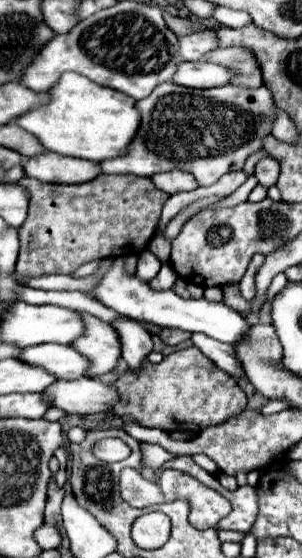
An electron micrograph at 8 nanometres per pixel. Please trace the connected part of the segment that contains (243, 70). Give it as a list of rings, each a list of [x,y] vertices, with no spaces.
[[[227,47],[227,49],[215,49],[203,57],[203,61],[211,63],[223,63],[225,67],[231,67],[239,71],[235,79],[231,81],[233,85],[243,85],[243,87],[259,87],[263,85],[261,77],[261,67],[257,63],[257,57],[251,49],[247,47]]]

